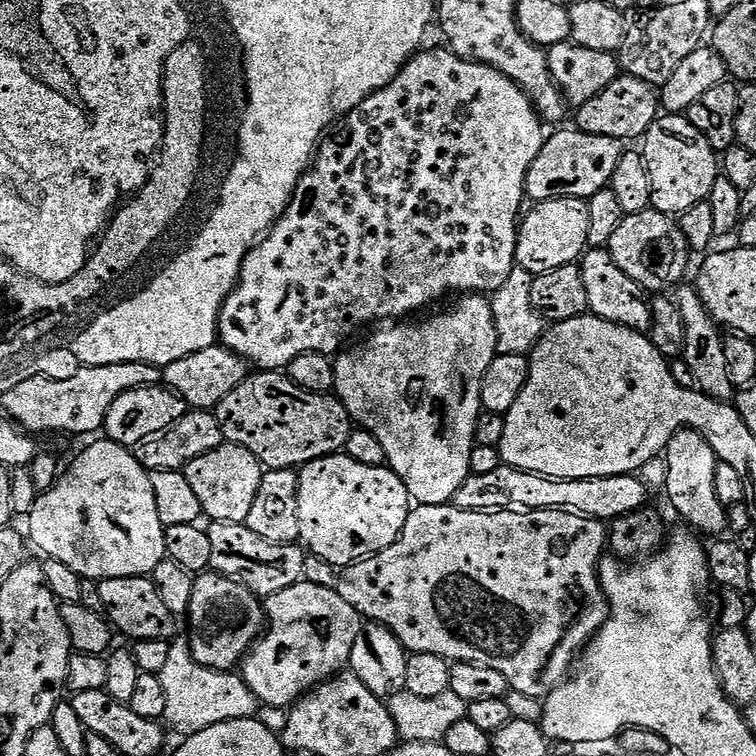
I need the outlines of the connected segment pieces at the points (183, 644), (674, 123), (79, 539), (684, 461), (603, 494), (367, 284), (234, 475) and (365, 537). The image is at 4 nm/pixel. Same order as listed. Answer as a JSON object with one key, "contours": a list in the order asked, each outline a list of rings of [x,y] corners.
{"contours":[[[[177,635],[170,642],[169,658],[160,671],[159,677],[166,693],[166,714],[165,723],[168,723],[181,736],[189,736],[194,733],[208,729],[210,726],[218,725],[219,722],[249,720],[253,719],[260,708],[260,703],[254,693],[249,690],[249,686],[243,680],[241,675],[234,672],[220,672],[214,668],[203,667],[197,663],[192,654],[192,648],[189,646],[187,635]]],[[[661,115],[642,137],[643,144],[646,170],[650,170],[651,207],[657,208],[659,212],[683,214],[698,203],[707,201],[718,175],[718,154],[710,142],[702,138],[702,133],[694,130],[687,115]]],[[[96,438],[89,448],[76,456],[69,468],[61,471],[55,486],[37,495],[32,513],[26,517],[27,535],[31,543],[49,560],[70,566],[74,574],[85,580],[109,580],[131,576],[151,577],[152,572],[166,558],[165,526],[158,518],[154,503],[154,486],[150,486],[150,473],[136,460],[135,451],[126,449],[107,438]]],[[[692,426],[679,428],[670,438],[666,449],[666,486],[663,491],[668,495],[672,508],[685,520],[689,529],[708,538],[716,538],[728,527],[728,509],[718,502],[718,489],[714,486],[714,470],[718,463],[718,452],[713,441],[708,440]]],[[[502,466],[494,474],[469,474],[458,490],[455,507],[471,512],[506,512],[509,510],[562,510],[577,512],[592,520],[611,522],[631,512],[641,511],[650,490],[636,474],[621,474],[610,478],[581,480],[551,480],[549,476]]],[[[441,48],[433,52],[417,52],[391,83],[364,99],[353,112],[343,117],[335,131],[325,135],[317,147],[312,167],[298,182],[288,209],[256,247],[249,250],[240,268],[240,279],[224,299],[218,329],[219,343],[231,352],[237,352],[249,365],[260,370],[284,370],[290,362],[294,362],[294,358],[298,358],[298,354],[317,352],[335,357],[349,343],[347,340],[367,324],[403,321],[411,317],[408,316],[411,312],[420,312],[451,292],[491,294],[504,285],[506,278],[510,278],[516,264],[518,221],[526,204],[526,174],[542,150],[546,124],[541,120],[531,98],[513,80],[490,66],[464,60],[451,50]]],[[[224,443],[218,450],[210,450],[210,454],[202,454],[202,458],[194,458],[182,469],[186,482],[190,482],[194,494],[198,497],[201,513],[212,522],[234,522],[242,524],[247,521],[250,506],[254,506],[254,498],[258,494],[260,479],[265,469],[260,460],[237,444]]],[[[347,454],[323,456],[303,465],[298,472],[298,522],[300,540],[311,555],[330,562],[338,570],[343,570],[364,560],[367,556],[386,550],[402,534],[410,511],[410,497],[402,478],[385,466],[362,466]]]]}

